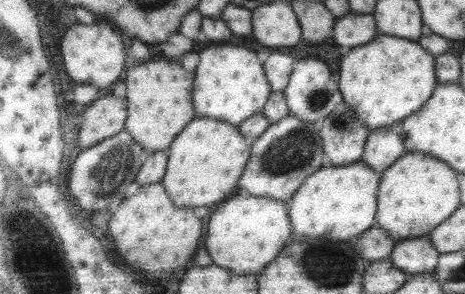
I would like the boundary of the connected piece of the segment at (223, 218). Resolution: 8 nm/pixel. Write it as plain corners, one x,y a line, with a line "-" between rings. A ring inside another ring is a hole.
237,192
237,197
225,201
211,215
205,237
205,249
209,251
213,263
236,273
235,275
259,275
293,238
287,211
288,202

